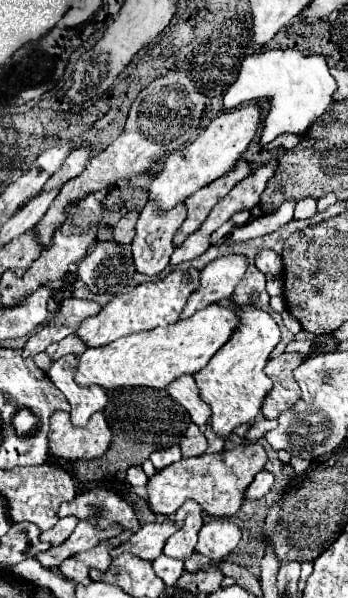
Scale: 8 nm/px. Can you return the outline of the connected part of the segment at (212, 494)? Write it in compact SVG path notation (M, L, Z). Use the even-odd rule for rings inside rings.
M240 444L232 450L224 450L218 454L182 458L180 462L166 466L150 478L146 486L150 508L156 514L172 516L186 500L196 500L210 516L230 518L244 506L246 488L252 484L254 476L264 468L264 464L266 450L262 444Z

